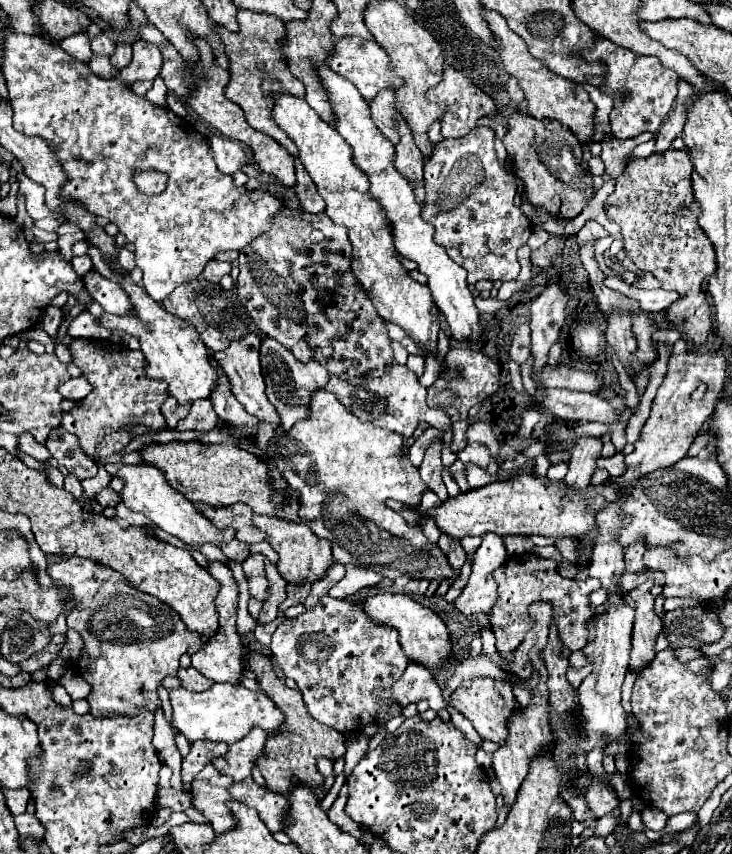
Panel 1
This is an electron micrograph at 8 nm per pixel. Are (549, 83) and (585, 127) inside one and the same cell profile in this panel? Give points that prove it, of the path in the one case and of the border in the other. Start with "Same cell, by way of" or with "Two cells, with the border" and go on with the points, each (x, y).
Same cell, by way of (557, 108)

